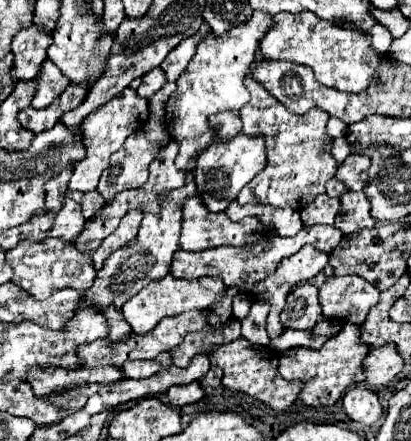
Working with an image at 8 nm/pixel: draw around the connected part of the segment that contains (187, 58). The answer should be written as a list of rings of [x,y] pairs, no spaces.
[[[201,24],[199,32],[195,36],[181,42],[181,46],[177,46],[177,50],[173,50],[173,54],[169,54],[169,58],[165,58],[165,62],[161,62],[161,70],[165,72],[169,82],[175,82],[179,78],[179,74],[187,68],[187,64],[191,62],[191,58],[195,54],[199,38],[203,38],[207,32],[209,32],[207,24]]]

